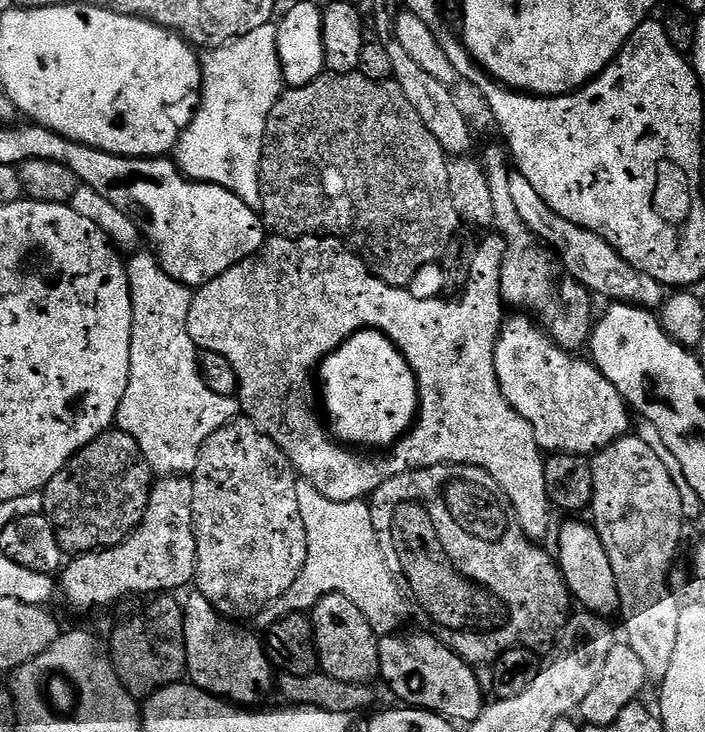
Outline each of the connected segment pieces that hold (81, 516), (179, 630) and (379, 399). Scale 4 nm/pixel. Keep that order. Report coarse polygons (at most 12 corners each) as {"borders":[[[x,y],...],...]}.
{"borders":[[[103,432],[43,488],[65,554],[118,546],[154,473],[138,442]],[[147,601],[112,632],[112,668],[147,698],[185,679],[181,601]],[[372,328],[322,360],[330,431],[387,450],[420,411],[416,376]]]}

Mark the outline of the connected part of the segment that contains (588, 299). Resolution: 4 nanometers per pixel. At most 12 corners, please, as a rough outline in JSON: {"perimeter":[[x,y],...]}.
{"perimeter":[[482,155],[504,238],[502,298],[566,352],[589,343],[594,297],[522,222],[510,156]]}

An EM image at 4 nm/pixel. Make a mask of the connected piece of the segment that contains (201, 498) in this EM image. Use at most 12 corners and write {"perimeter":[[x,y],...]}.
{"perimeter":[[254,422],[200,451],[195,591],[255,618],[306,562],[297,475]]}

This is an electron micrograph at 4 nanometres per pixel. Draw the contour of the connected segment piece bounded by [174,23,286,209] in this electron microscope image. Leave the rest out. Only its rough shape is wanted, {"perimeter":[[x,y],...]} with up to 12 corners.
{"perimeter":[[276,24],[200,60],[176,167],[259,209]]}

